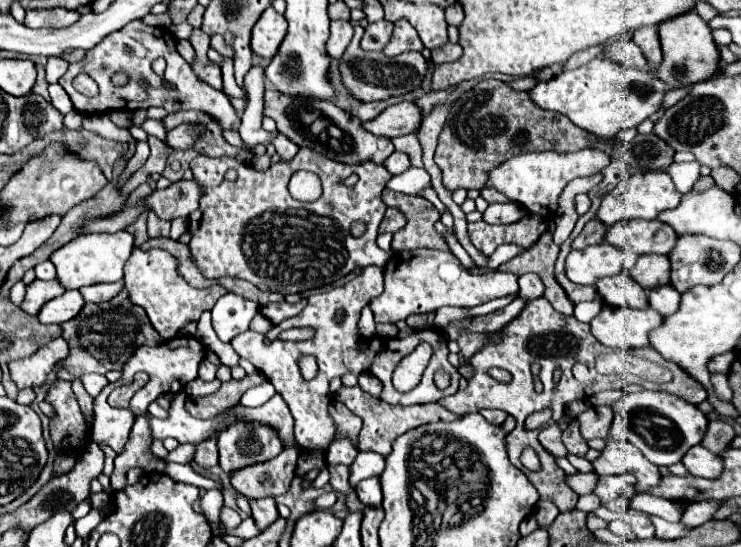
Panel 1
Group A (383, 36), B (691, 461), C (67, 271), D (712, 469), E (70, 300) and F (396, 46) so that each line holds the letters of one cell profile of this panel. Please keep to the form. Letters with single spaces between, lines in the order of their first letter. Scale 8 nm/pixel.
A
B D
C
E
F

